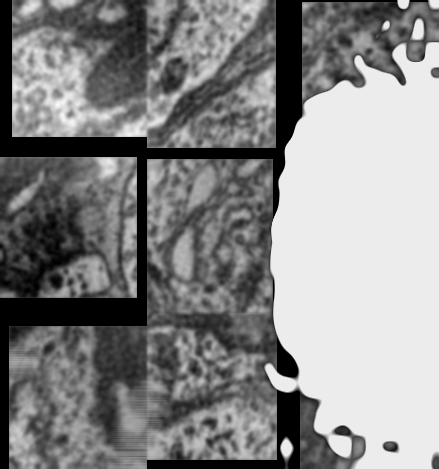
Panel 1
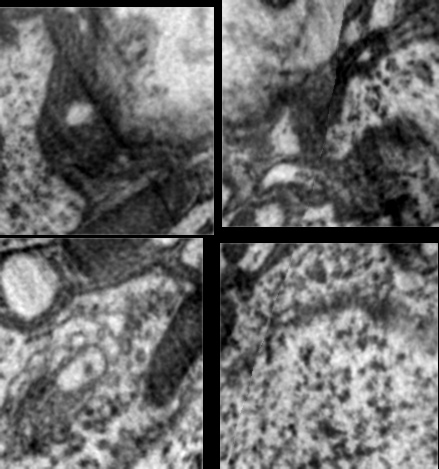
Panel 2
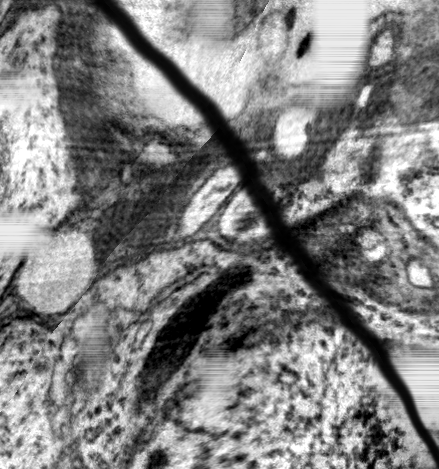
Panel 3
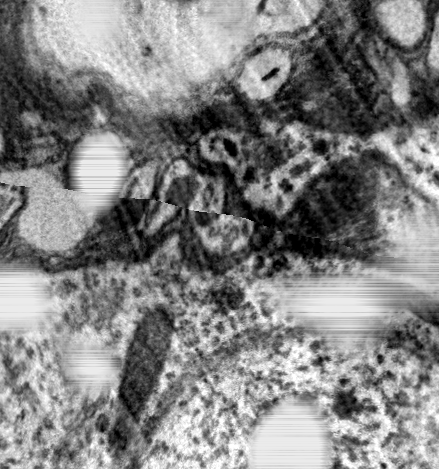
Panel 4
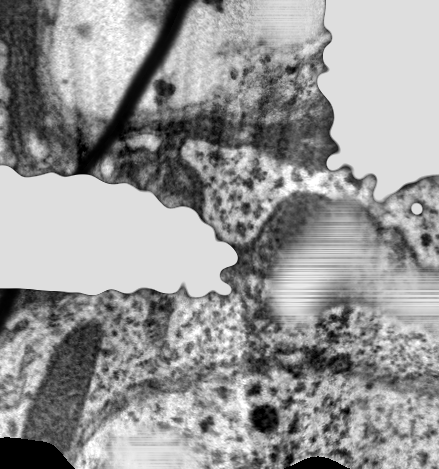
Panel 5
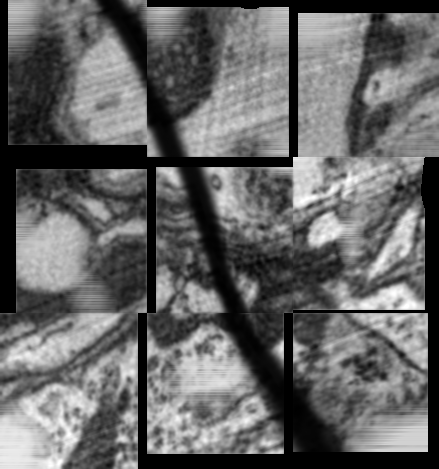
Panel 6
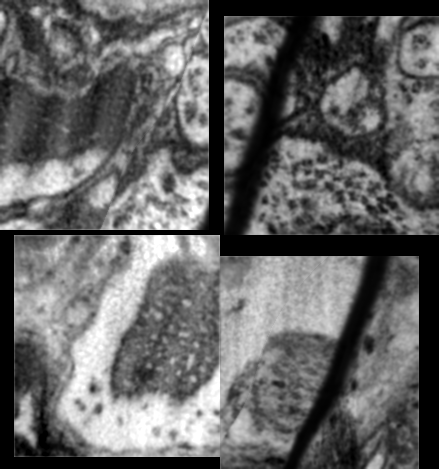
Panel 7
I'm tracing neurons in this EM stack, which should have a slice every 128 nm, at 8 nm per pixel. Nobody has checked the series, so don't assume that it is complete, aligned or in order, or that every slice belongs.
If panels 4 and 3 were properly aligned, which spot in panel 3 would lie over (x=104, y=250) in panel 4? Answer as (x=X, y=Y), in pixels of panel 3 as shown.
(x=121, y=276)

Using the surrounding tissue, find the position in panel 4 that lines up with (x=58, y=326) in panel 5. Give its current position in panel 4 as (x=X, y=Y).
(x=121, y=336)

